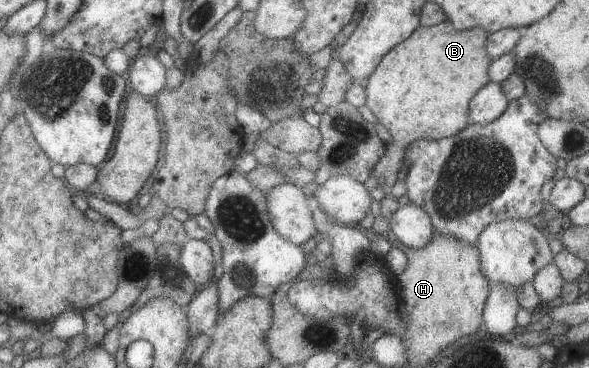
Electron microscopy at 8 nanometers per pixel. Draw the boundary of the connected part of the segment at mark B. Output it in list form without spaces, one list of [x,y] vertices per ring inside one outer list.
[[[449,20],[437,25],[421,26],[413,30],[405,41],[400,41],[381,58],[373,73],[367,78],[366,107],[391,135],[392,142],[386,145],[383,155],[375,164],[372,176],[383,188],[389,188],[396,180],[397,169],[404,159],[404,149],[417,140],[436,140],[455,135],[468,123],[468,103],[487,82],[491,59],[485,51],[487,32],[481,28],[457,31]]]

